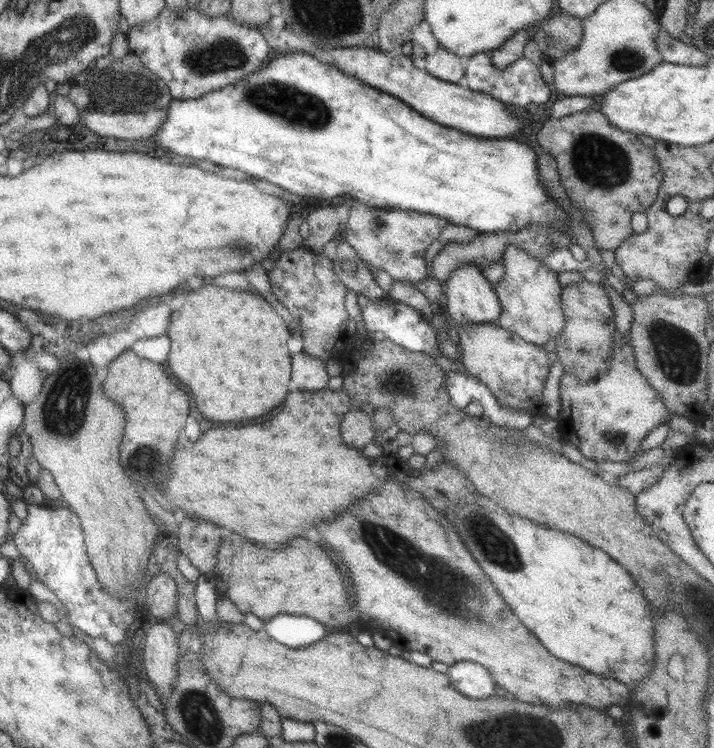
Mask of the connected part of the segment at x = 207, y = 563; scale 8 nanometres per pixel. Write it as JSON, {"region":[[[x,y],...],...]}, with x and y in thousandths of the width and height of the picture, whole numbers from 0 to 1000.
{"region":[[[256,693],[252,698],[254,701],[249,701],[248,734],[259,741],[280,766],[297,767],[304,749],[303,738],[314,711],[287,695]]]}

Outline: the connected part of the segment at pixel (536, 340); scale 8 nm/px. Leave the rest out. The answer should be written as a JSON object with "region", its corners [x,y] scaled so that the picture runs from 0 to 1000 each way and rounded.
{"region":[[[707,328],[707,332],[702,342],[706,368],[689,382],[702,413],[696,433],[739,459],[761,463],[768,455],[777,455],[791,433],[782,365],[718,328]]]}

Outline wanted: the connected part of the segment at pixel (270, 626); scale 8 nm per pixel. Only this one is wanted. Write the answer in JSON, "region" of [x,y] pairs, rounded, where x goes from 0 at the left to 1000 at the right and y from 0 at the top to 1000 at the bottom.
{"region":[[[396,820],[371,829],[368,842],[385,858],[408,868],[427,866],[440,861],[459,844],[436,826]]]}

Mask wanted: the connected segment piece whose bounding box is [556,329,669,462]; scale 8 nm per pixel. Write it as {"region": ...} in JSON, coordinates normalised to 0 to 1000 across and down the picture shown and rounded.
{"region":[[[861,440],[856,448],[856,457],[853,489],[847,497],[824,508],[822,512],[812,512],[800,496],[791,496],[782,515],[786,544],[779,563],[782,564],[784,587],[805,595],[818,611],[835,618],[840,615],[873,618],[885,611],[903,582],[924,567],[933,567],[937,552],[930,544],[926,528],[891,493],[891,481],[880,448],[873,449]]]}

